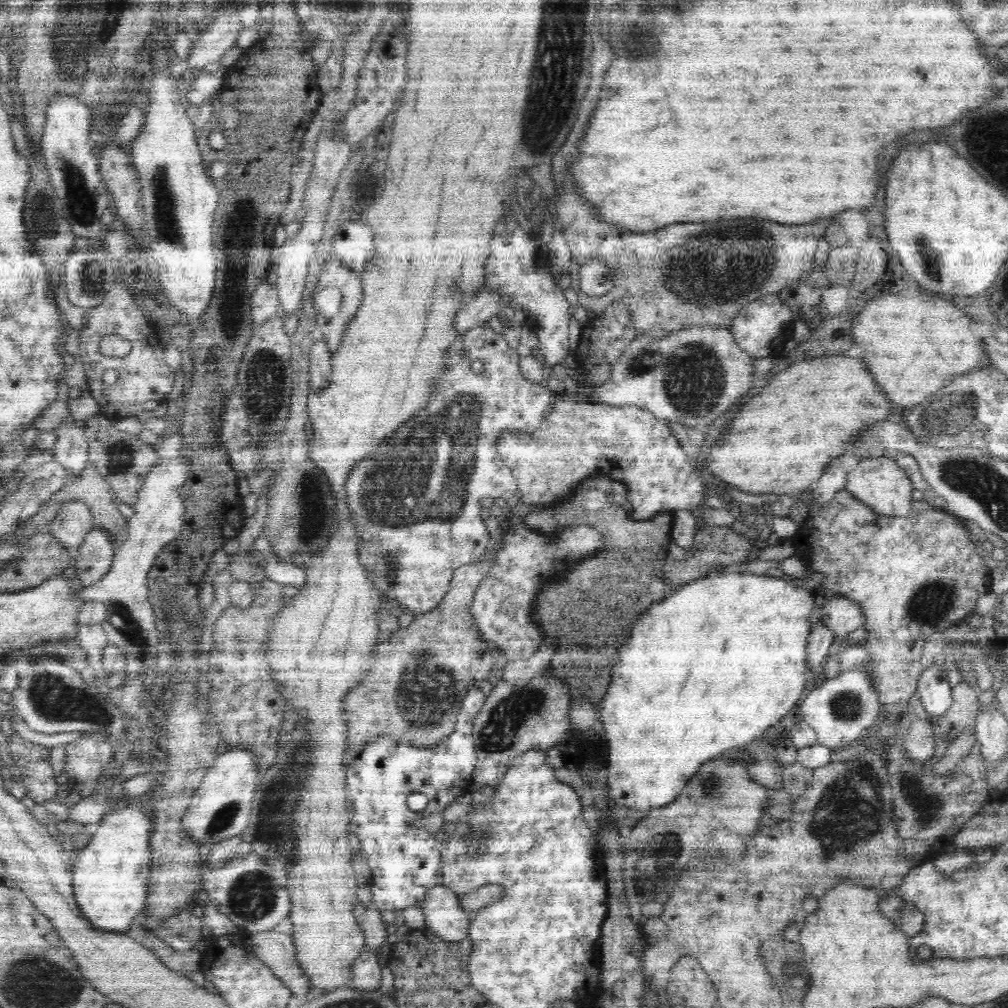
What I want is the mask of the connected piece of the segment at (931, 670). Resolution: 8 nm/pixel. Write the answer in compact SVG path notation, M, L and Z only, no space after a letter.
M935 664L923 671L917 688L917 699L930 715L929 721L936 721L944 715L952 704L952 688L944 669Z

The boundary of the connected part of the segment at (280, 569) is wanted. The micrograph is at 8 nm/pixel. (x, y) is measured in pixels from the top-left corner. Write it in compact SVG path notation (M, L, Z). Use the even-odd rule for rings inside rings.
M264 532L255 540L251 548L263 552L263 556L267 558L267 563L264 566L264 578L280 584L290 584L290 586L295 586L297 589L306 584L305 570L290 561L276 559L276 555L272 551L272 545L266 539Z

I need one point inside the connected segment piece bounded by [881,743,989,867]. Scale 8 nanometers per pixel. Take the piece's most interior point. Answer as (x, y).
(926, 806)

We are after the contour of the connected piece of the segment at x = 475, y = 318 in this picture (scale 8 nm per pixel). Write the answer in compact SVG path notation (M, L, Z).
M482 291L463 306L456 316L458 336L480 323L492 323L503 312L502 295L498 291Z

